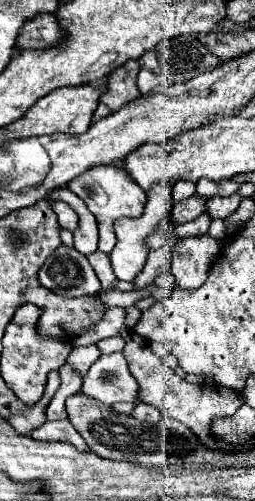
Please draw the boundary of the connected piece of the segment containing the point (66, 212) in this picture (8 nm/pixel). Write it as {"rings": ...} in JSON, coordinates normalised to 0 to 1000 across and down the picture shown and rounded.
{"rings":[[[192,401],[200,405],[200,417],[216,417],[216,429],[231,433],[231,449],[247,457],[271,457],[271,461],[294,461],[306,453],[310,429],[247,401]]]}

